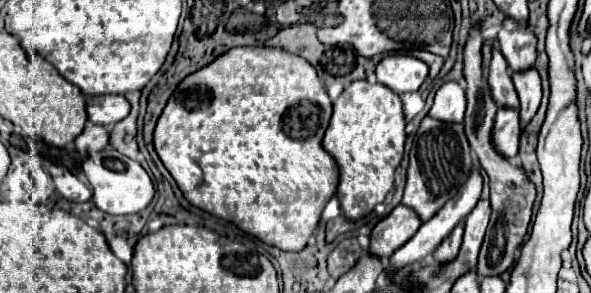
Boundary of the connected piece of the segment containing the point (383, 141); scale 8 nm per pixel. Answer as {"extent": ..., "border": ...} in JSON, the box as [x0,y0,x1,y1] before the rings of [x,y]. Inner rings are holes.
{"extent":[322,81,406,221],"border":[[[354,81],[334,101],[334,113],[322,145],[340,167],[340,185],[336,195],[348,221],[366,217],[390,193],[394,171],[404,153],[404,125],[406,121],[400,97],[380,83],[370,85],[366,81]]]}

